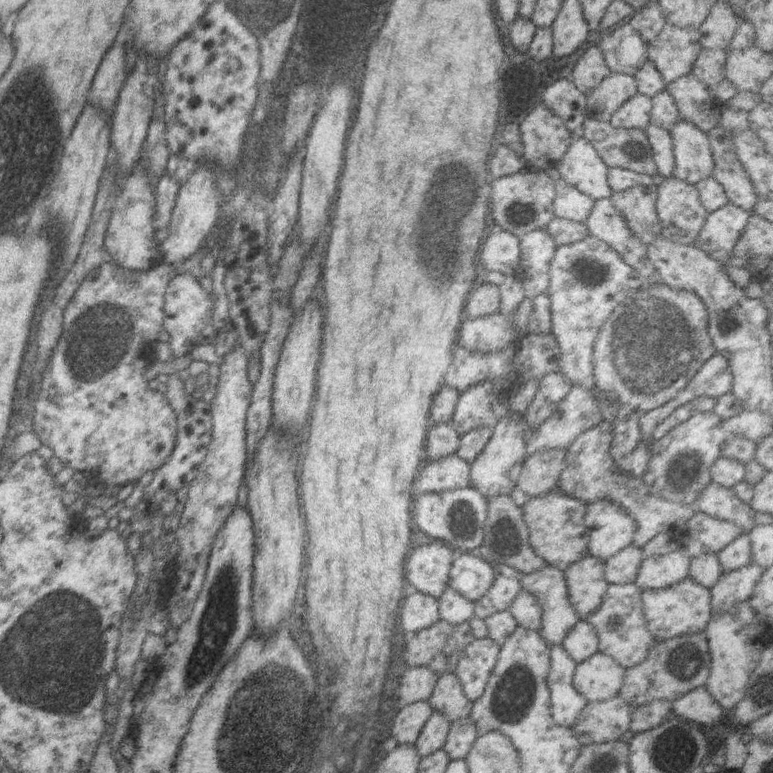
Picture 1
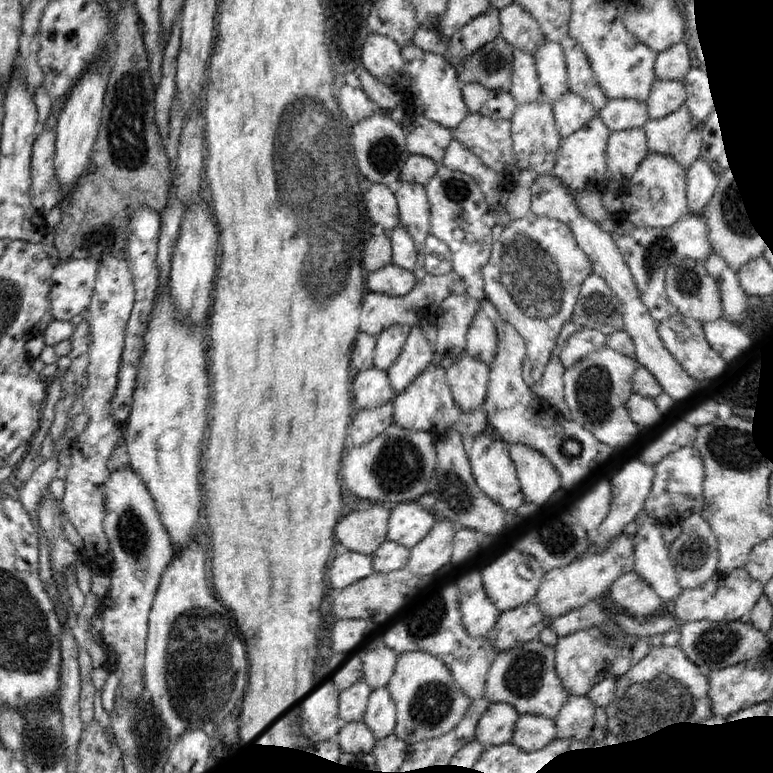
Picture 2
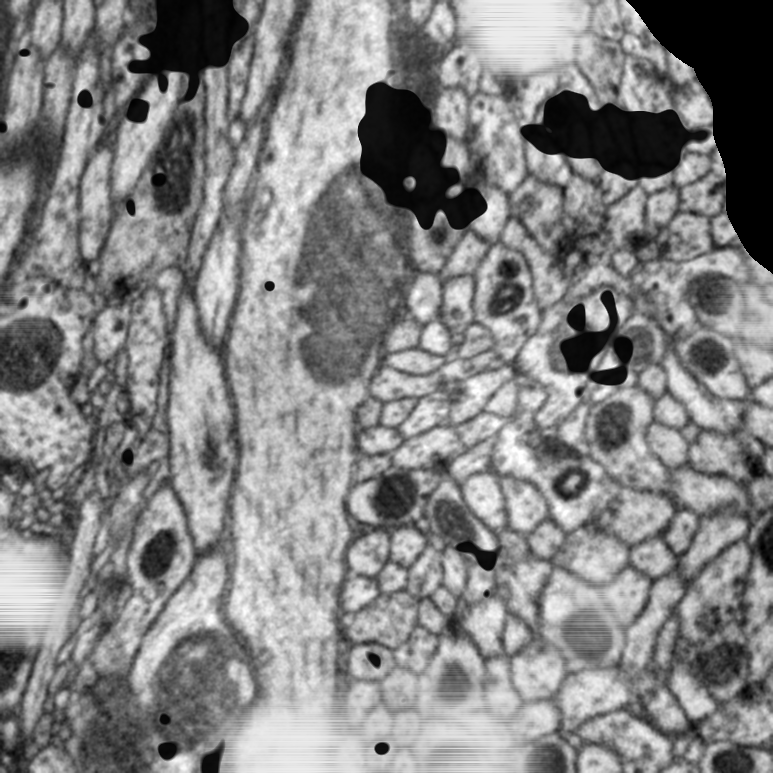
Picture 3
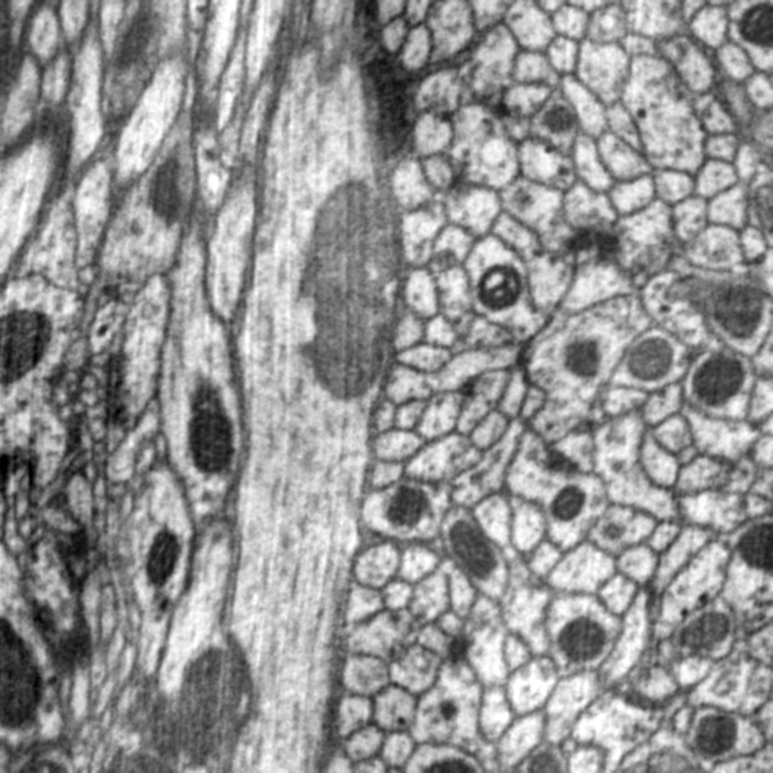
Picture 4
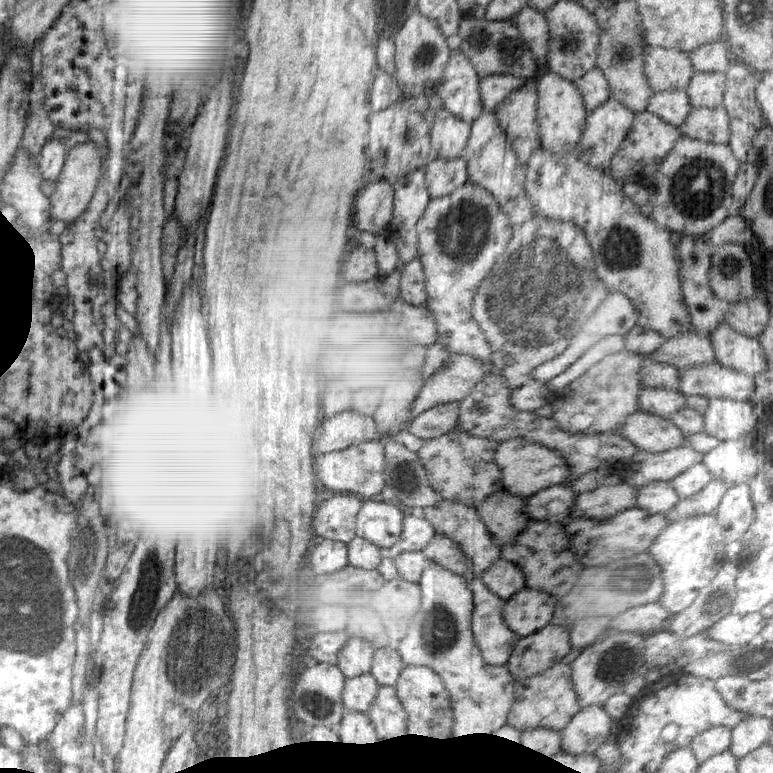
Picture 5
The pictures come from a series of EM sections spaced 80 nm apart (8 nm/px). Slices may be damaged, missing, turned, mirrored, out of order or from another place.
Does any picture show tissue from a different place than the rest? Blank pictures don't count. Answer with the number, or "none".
none

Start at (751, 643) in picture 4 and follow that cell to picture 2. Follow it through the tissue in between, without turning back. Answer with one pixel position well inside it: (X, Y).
(765, 560)

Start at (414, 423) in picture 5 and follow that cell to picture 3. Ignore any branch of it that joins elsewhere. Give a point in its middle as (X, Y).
(482, 426)

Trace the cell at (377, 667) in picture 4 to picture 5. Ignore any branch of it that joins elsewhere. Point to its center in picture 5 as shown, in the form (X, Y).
(330, 618)

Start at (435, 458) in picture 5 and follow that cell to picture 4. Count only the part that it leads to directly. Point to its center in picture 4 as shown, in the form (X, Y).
(493, 515)

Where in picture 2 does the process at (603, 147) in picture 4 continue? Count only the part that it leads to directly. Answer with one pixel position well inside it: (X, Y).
(551, 68)

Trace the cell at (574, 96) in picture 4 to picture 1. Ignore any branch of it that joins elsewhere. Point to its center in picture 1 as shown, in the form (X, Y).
(664, 112)

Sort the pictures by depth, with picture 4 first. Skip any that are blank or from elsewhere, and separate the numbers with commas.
4, 3, 2, 1, 5

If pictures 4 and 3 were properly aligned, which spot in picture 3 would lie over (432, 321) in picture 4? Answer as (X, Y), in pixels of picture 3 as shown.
(431, 332)

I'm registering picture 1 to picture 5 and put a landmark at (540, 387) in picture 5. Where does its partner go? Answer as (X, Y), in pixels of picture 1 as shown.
(639, 435)

